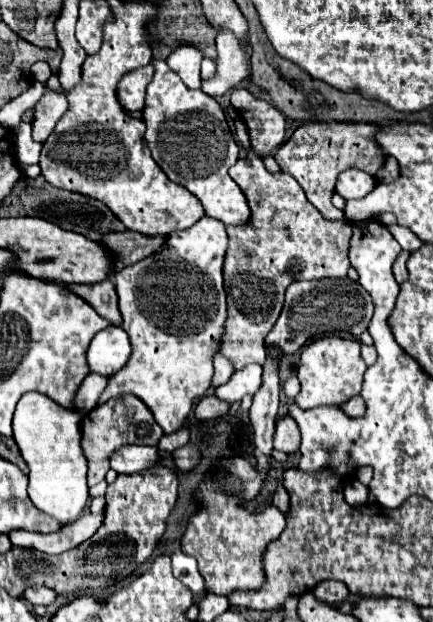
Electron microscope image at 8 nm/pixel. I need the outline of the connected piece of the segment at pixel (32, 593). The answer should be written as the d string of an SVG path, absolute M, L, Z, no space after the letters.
M32 586L30 590L24 590L24 598L30 602L30 604L42 604L42 606L48 606L54 602L56 598L56 592L46 588L46 586Z

